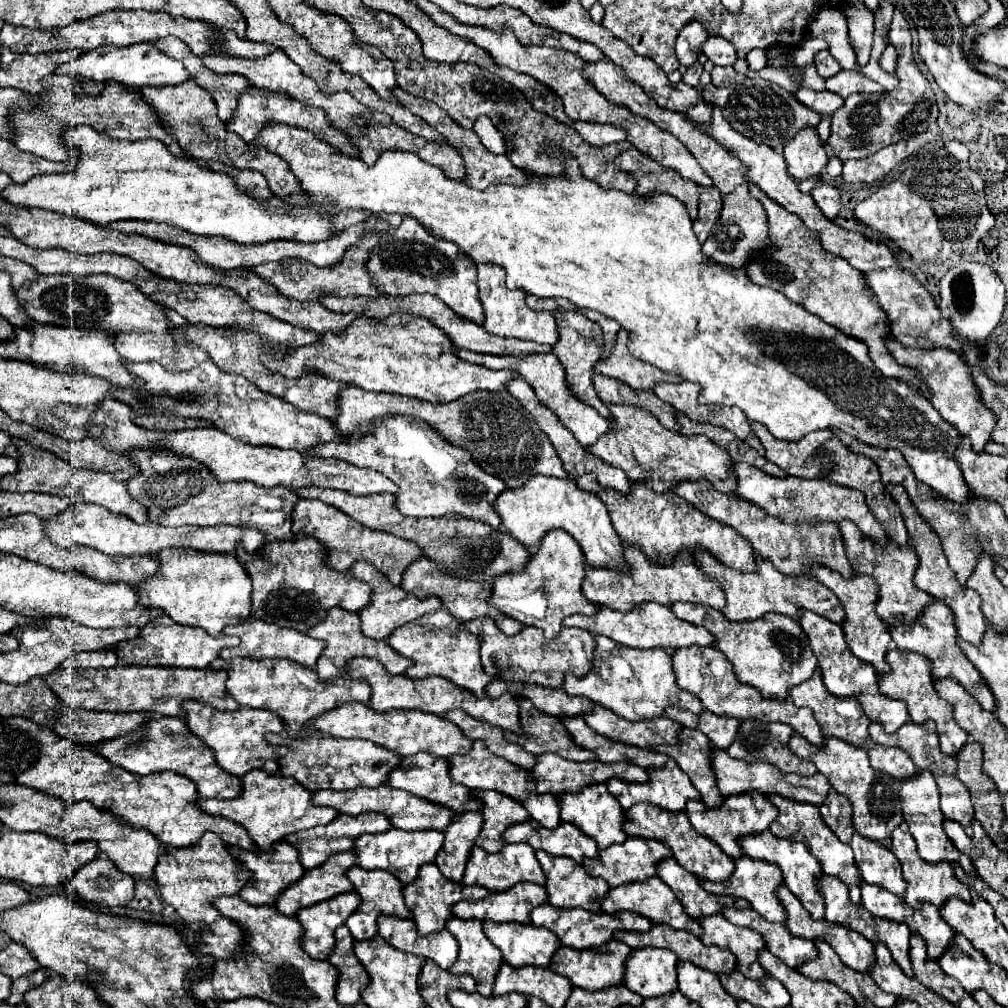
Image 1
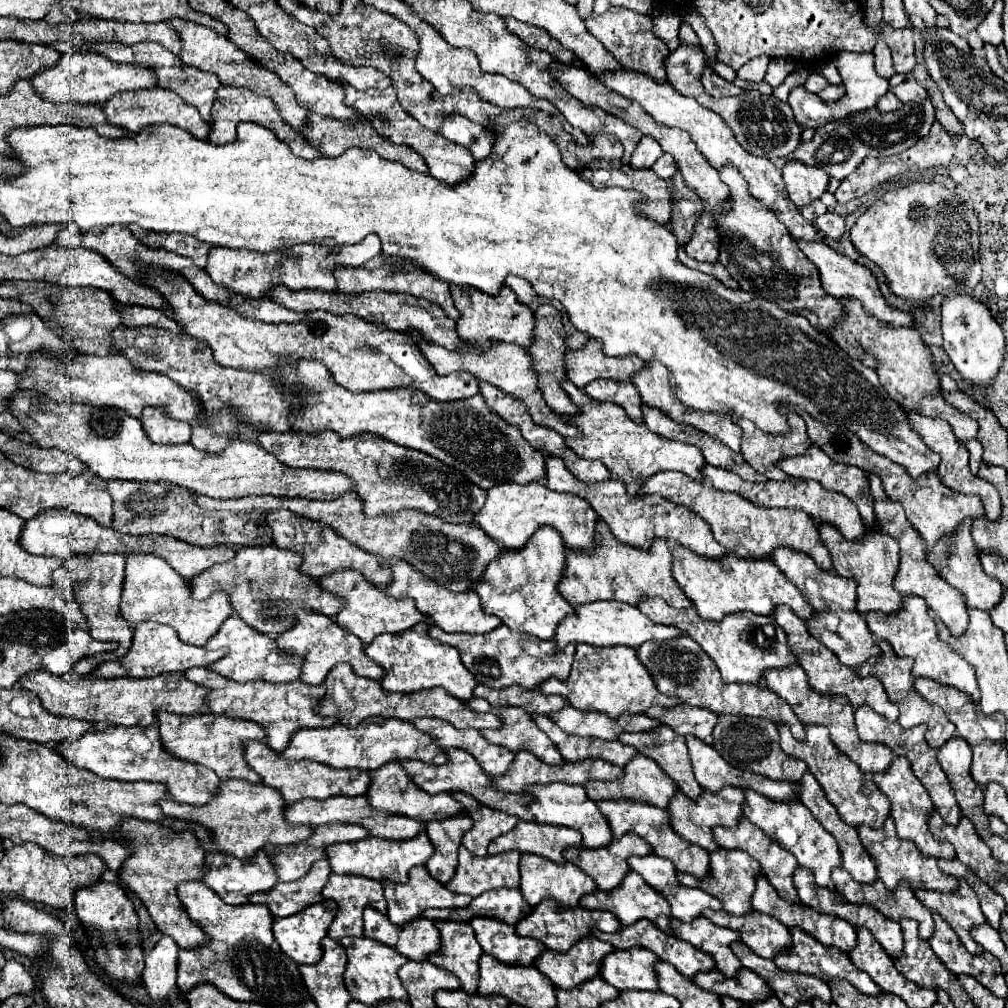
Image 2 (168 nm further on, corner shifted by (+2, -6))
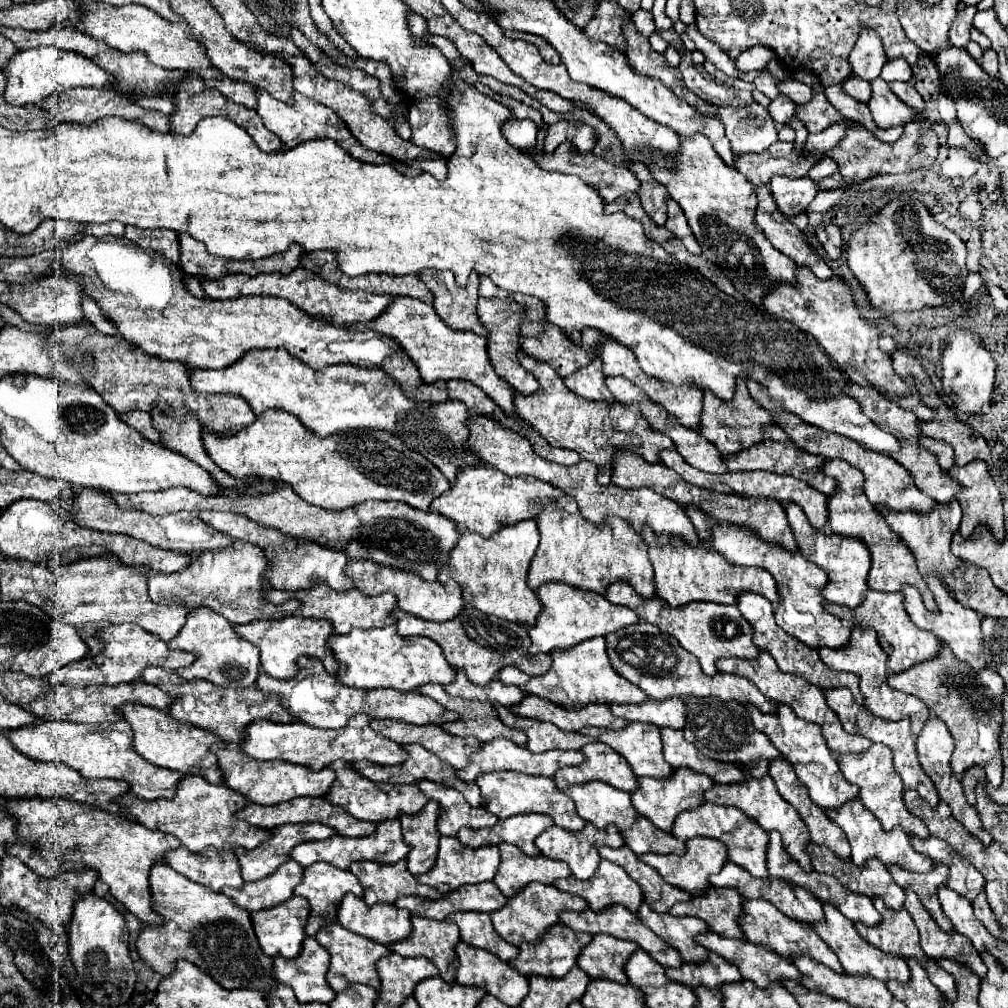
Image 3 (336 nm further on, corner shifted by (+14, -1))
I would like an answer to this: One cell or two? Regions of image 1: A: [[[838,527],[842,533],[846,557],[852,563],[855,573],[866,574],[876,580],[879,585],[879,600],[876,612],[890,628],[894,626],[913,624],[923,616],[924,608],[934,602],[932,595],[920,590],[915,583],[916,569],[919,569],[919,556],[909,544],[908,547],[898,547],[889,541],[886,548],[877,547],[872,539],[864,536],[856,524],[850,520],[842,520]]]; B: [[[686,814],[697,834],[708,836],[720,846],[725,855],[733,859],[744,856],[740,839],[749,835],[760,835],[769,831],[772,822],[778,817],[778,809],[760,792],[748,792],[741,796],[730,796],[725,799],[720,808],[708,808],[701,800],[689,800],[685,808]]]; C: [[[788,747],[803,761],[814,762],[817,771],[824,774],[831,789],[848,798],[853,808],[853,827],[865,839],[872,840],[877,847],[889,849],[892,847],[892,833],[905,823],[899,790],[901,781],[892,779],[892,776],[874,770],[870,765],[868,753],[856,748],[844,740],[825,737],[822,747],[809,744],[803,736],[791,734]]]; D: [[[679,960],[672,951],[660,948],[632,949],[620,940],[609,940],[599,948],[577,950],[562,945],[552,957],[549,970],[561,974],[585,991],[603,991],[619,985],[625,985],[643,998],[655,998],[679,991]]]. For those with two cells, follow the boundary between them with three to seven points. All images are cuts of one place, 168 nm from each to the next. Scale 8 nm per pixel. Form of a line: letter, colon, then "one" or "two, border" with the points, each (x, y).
A: one
B: one
C: one
D: two, border (632, 949), (630, 957), (626, 961), (626, 970), (623, 976), (624, 984)

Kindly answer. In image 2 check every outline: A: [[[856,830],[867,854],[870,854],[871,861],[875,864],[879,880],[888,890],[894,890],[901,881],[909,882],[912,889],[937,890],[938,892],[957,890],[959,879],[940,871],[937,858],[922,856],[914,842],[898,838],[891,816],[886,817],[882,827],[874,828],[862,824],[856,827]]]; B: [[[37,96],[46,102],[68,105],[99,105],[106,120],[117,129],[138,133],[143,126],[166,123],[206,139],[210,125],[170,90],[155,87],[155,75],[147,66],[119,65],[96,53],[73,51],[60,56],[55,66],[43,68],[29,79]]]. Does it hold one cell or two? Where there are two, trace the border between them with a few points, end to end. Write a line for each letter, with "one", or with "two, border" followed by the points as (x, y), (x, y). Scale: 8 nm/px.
A: one
B: two, border (154, 87), (147, 86), (142, 89), (117, 91), (98, 104)

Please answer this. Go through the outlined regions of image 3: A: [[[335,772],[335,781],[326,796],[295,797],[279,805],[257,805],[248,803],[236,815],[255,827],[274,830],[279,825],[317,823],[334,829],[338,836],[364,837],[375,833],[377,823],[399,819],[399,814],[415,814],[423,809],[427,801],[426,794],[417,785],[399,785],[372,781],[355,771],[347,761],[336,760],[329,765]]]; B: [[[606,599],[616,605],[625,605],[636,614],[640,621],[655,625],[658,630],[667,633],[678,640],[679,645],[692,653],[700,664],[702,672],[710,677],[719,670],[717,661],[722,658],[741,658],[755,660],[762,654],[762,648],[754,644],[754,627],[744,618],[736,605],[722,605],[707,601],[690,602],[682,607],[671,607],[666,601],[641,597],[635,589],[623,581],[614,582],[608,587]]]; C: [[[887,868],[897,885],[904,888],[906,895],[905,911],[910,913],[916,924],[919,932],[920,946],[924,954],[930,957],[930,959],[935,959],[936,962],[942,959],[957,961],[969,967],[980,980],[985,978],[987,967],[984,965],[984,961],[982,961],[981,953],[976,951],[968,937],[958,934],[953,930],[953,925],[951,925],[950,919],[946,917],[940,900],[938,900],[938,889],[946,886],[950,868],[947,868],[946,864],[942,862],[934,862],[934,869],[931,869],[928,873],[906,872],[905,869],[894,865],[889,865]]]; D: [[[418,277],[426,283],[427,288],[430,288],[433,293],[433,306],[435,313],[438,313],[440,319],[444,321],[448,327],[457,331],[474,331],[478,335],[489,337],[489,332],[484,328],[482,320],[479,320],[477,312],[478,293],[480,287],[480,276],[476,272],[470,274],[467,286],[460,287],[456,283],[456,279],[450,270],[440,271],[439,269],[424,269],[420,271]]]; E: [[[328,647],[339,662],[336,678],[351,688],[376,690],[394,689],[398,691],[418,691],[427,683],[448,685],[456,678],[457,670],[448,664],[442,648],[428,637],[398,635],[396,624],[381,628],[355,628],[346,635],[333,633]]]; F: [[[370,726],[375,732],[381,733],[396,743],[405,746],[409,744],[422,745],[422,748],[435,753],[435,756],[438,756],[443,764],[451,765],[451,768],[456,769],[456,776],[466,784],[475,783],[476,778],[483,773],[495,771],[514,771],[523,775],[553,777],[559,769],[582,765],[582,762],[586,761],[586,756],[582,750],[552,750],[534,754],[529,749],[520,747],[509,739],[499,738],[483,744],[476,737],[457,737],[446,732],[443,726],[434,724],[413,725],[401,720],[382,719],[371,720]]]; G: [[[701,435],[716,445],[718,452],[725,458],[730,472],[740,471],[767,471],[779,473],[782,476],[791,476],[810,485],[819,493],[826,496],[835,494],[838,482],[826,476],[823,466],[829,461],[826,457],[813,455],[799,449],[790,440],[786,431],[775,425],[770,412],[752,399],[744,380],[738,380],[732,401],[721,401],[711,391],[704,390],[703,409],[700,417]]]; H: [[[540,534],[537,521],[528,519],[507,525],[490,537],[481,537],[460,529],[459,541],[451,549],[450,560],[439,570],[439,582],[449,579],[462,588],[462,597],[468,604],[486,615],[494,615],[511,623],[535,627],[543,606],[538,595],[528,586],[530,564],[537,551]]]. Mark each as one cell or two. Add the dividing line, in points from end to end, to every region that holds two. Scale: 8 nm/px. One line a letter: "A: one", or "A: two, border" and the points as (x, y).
A: two, border (326, 796), (331, 803), (342, 807), (351, 815), (376, 823)
B: one
C: two, border (904, 889), (907, 886), (917, 896), (925, 910), (942, 931), (953, 930)
D: one
E: one
F: two, border (483, 744), (469, 758), (467, 765), (457, 770)
G: two, border (774, 424), (764, 430), (764, 438), (760, 442), (725, 458)
H: one

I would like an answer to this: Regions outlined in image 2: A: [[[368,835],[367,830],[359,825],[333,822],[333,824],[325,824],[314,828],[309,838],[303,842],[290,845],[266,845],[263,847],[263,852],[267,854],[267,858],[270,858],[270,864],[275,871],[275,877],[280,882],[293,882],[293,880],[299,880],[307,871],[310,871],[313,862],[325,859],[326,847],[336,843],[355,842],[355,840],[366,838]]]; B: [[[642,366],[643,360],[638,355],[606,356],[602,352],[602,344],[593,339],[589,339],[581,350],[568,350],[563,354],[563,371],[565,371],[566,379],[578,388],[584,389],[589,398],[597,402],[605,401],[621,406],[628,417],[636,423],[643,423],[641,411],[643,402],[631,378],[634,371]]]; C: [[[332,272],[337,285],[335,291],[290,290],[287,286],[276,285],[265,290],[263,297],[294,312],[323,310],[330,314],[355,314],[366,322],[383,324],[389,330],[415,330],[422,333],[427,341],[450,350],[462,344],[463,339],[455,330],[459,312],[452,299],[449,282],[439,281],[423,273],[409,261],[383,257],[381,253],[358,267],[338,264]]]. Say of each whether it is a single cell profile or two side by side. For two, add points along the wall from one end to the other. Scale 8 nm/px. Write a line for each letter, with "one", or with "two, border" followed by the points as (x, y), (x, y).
A: one
B: two, border (630, 379), (599, 378), (589, 381), (582, 388)
C: two, border (336, 290), (343, 293), (361, 293), (372, 290), (411, 293), (439, 305), (455, 321)

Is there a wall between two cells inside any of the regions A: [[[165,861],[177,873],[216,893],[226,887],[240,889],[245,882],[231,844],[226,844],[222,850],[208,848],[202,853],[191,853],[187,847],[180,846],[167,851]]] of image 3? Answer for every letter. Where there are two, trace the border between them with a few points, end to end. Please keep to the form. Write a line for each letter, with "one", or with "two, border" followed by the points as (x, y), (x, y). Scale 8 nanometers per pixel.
A: one

